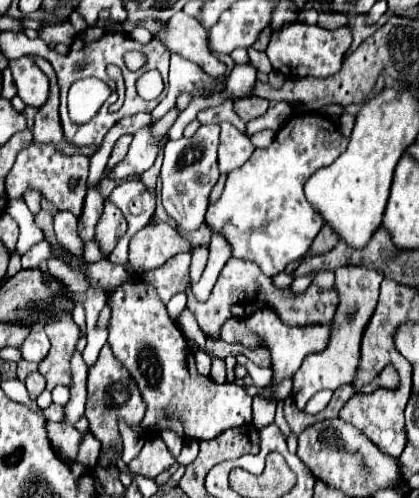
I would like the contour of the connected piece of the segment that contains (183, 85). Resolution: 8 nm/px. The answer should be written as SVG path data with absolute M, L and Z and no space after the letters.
M172 55L168 95L152 111L152 121L166 115L176 105L178 95L188 93L188 95L194 97L194 95L206 93L210 87L216 87L216 85L208 85L208 83L210 83L210 77L198 65L178 57L178 55Z

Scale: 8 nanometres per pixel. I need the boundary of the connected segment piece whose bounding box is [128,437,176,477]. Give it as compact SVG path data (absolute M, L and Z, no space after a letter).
M150 437L150 439L146 439L146 443L144 443L142 451L138 453L138 457L132 459L128 467L134 473L142 473L146 477L156 477L164 469L168 469L174 461L176 459L172 457L172 453L164 445L164 441L160 437Z

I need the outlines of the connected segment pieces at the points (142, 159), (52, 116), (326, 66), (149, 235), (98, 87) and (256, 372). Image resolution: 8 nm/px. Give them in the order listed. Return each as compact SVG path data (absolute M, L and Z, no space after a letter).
M148 127L140 129L134 135L128 155L116 167L112 167L106 177L114 181L122 181L122 179L128 179L130 175L142 175L144 171L148 171L154 165L154 159L160 147L160 141L152 141L152 143L150 141L152 137L148 133Z
M28 55L28 57L32 57L36 61L36 65L50 79L50 95L48 95L48 101L44 103L44 107L40 107L36 111L36 117L34 117L34 125L32 125L34 143L54 143L62 153L90 157L96 149L70 145L70 143L66 143L66 139L62 135L60 115L58 115L58 105L60 105L60 101L58 101L58 83L56 83L56 73L54 73L52 65L48 61L44 61L44 57L36 57L36 55Z
M292 23L282 27L280 31L272 33L272 39L268 43L266 55L270 57L270 63L276 71L284 73L286 77L330 77L334 75L340 65L346 49L350 47L352 35L346 27L328 31L318 25L304 25L304 23Z
M150 223L130 241L130 265L136 273L160 267L176 253L190 251L190 243L168 223Z
M78 79L68 91L68 115L74 125L88 123L108 99L110 87L100 79Z
M238 356L236 358L237 364L242 365L248 369L248 373L250 373L250 377L252 377L252 381L254 381L254 385L256 387L264 387L264 385L268 385L270 383L270 369L262 369L262 367L256 367L252 361L250 361L245 356Z

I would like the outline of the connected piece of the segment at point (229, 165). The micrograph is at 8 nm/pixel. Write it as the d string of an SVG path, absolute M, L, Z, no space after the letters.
M222 123L220 127L222 133L220 133L220 147L218 147L218 167L220 173L226 175L248 161L248 157L254 151L254 145L250 143L250 137L240 133L234 125Z

